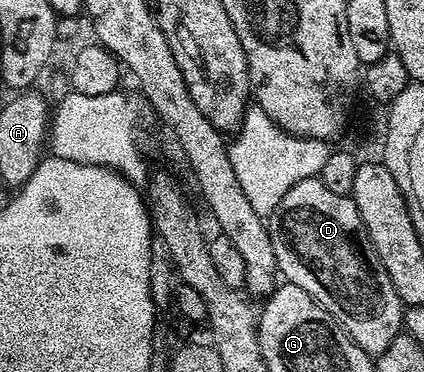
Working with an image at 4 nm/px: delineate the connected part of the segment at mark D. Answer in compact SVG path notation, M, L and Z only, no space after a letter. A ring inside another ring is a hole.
M308 177L295 183L295 187L283 195L279 207L268 218L267 226L280 276L290 285L303 287L303 291L307 291L307 295L311 295L334 317L364 353L376 355L387 351L387 347L391 347L391 339L402 332L403 306L391 283L391 275L387 275L367 235L367 227L352 196L335 195L335 191L323 187L317 177Z

